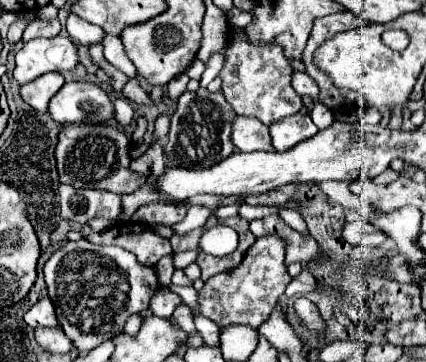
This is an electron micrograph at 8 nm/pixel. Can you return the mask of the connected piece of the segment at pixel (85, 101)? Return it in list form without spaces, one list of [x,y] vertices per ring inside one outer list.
[[[67,82],[49,104],[55,122],[77,124],[111,124],[115,118],[111,96],[91,82]]]

